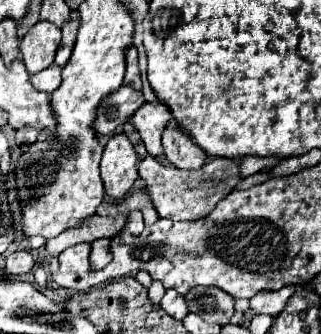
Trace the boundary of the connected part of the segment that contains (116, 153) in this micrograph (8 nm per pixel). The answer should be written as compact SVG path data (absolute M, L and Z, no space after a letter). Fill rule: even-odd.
M113 135L103 151L101 177L105 183L105 193L121 201L133 187L137 179L137 153L127 139L127 135Z

